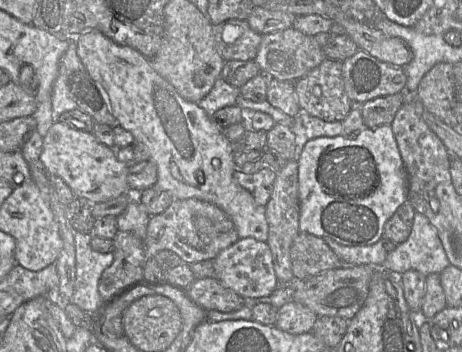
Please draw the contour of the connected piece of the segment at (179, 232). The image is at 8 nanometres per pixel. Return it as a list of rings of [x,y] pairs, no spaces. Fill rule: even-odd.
[[[195,198],[174,200],[162,213],[150,216],[143,245],[146,260],[161,250],[175,252],[183,262],[192,264],[202,260],[214,259],[220,251],[231,246],[239,239],[232,220],[220,208],[209,202]],[[193,218],[204,219],[215,227],[215,233],[199,233],[193,224]]]

